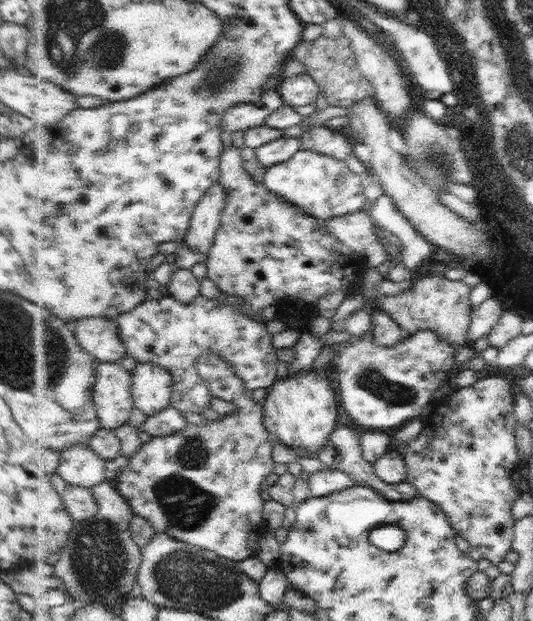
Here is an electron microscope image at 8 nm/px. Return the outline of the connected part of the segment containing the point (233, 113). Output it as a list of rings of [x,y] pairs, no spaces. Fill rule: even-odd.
[[[278,89],[269,90],[266,94],[266,99],[263,102],[256,104],[238,104],[234,106],[228,113],[225,114],[223,120],[224,129],[230,133],[247,132],[250,128],[259,128],[266,125],[266,120],[270,114],[274,114],[276,110],[286,105],[283,97]]]

